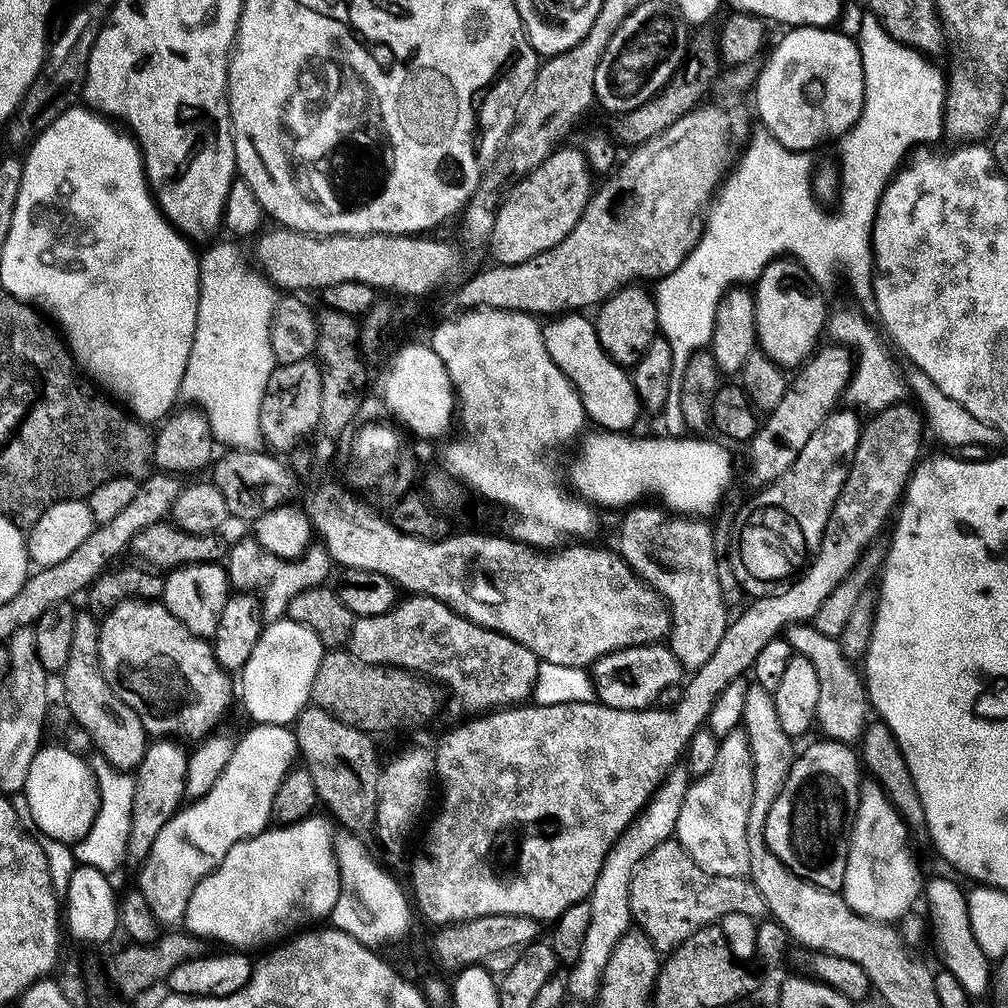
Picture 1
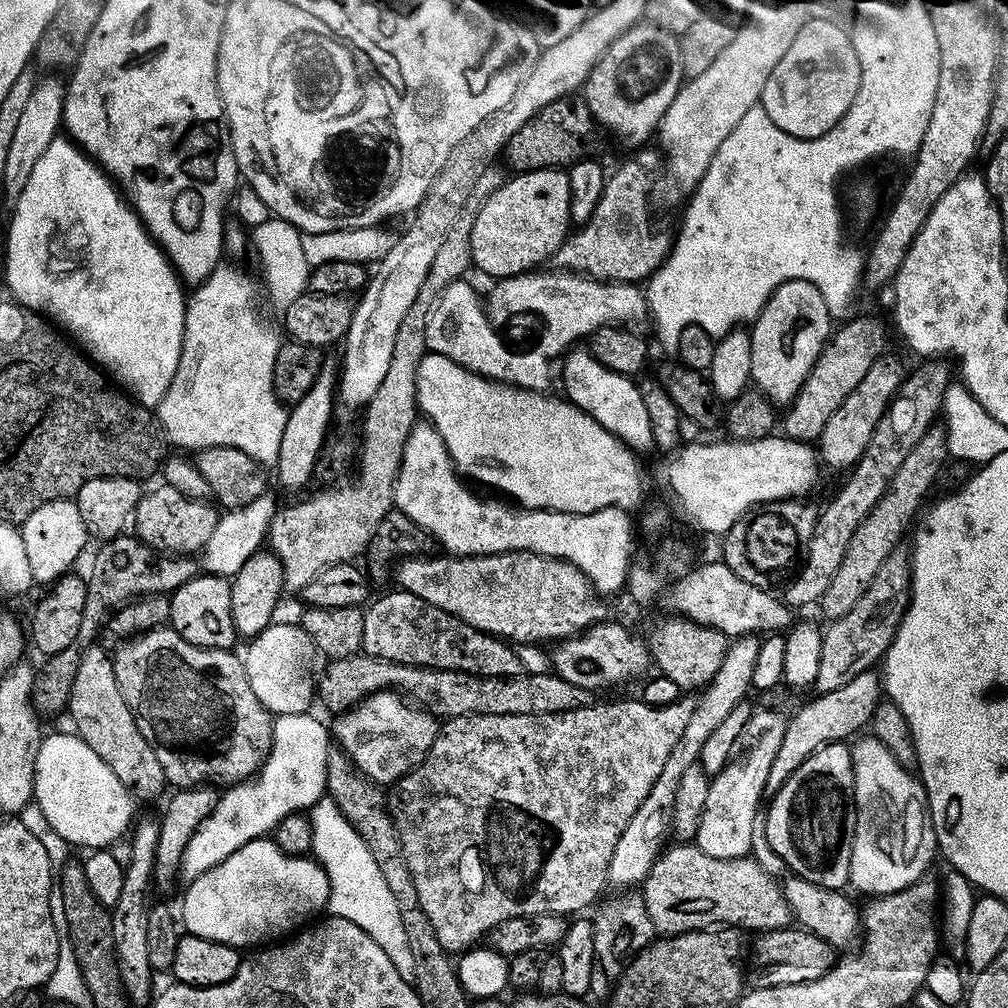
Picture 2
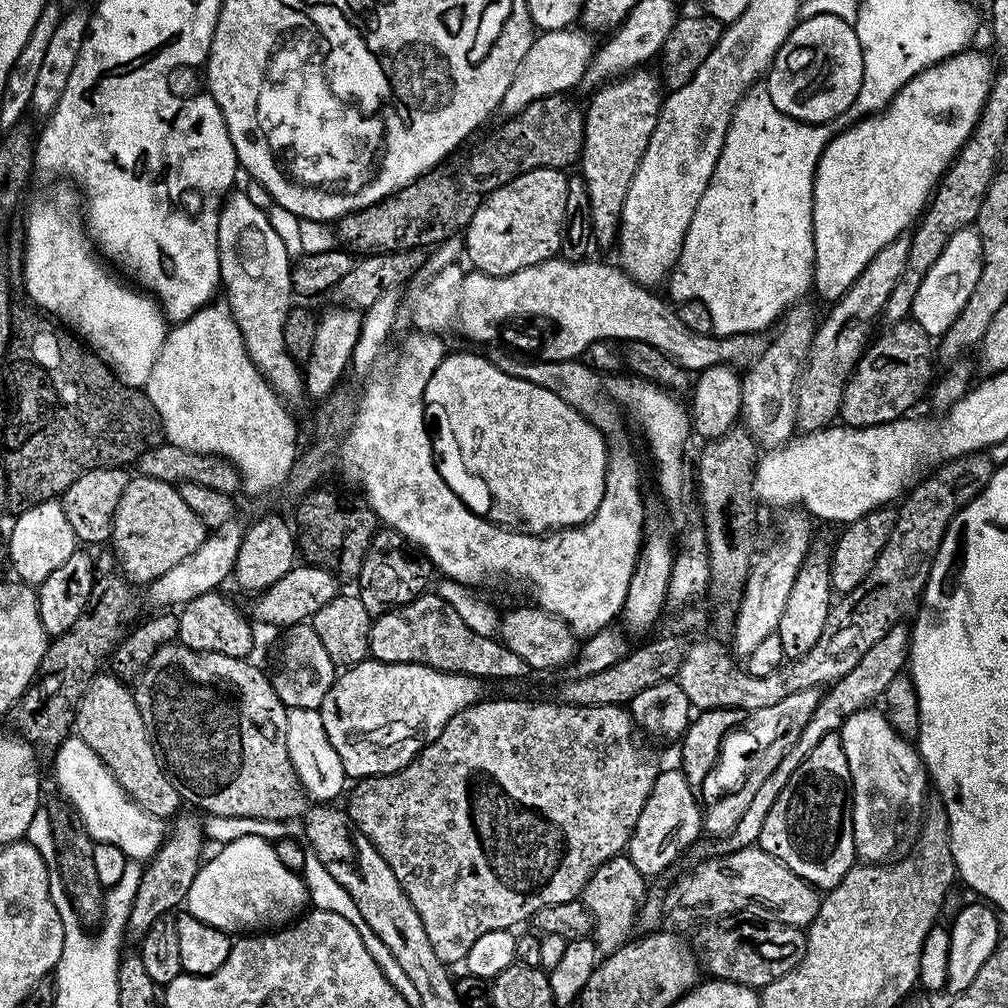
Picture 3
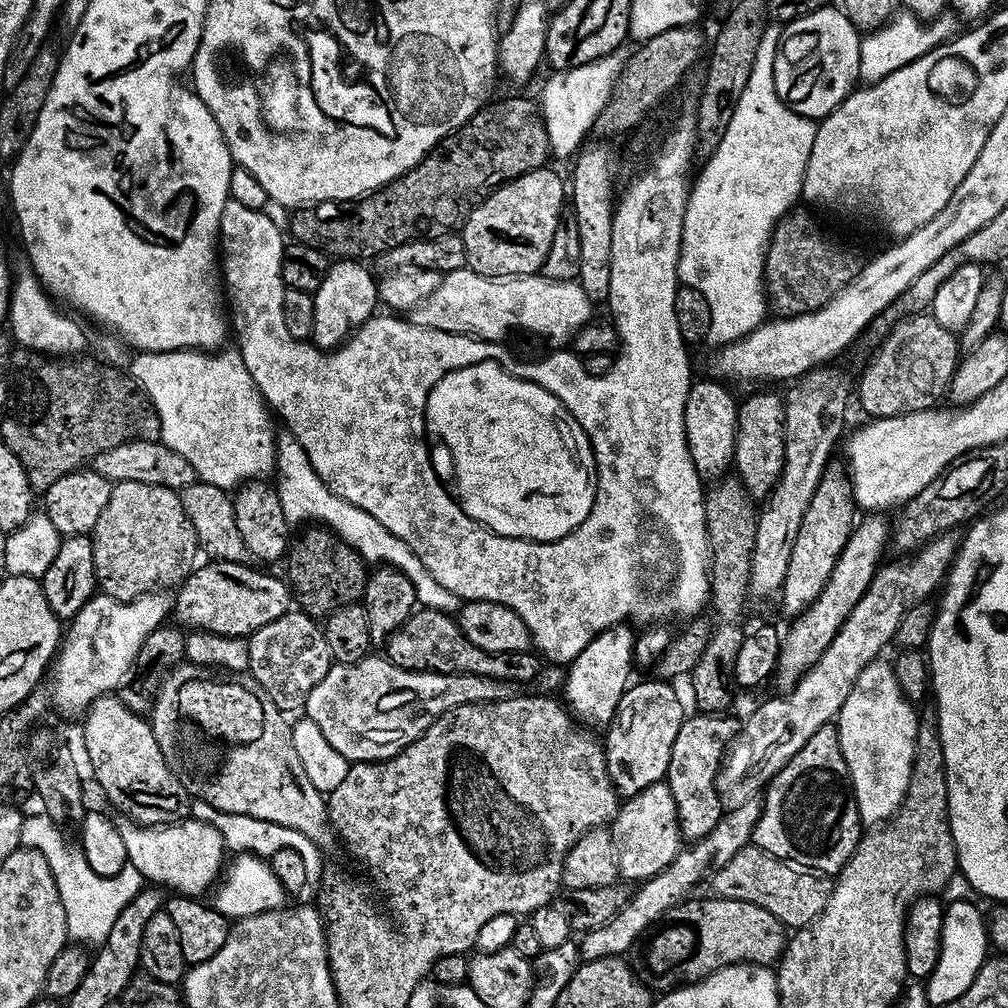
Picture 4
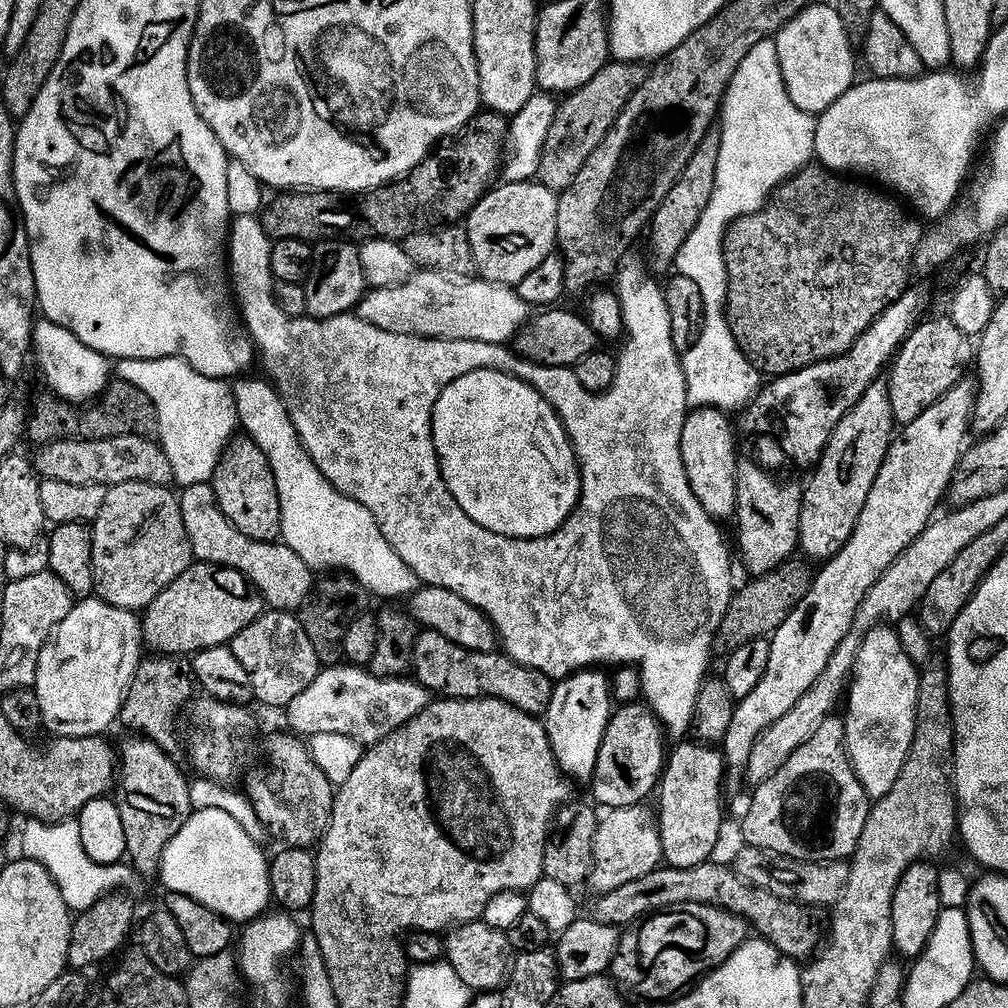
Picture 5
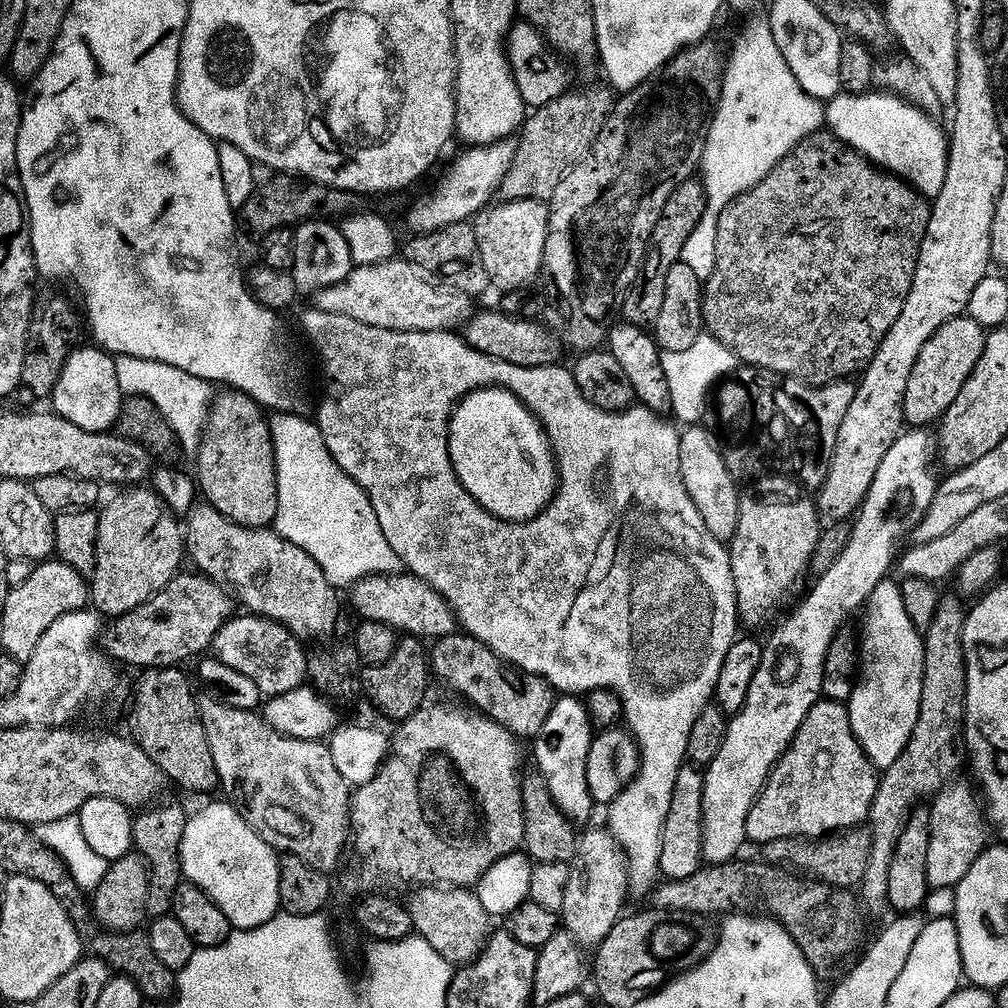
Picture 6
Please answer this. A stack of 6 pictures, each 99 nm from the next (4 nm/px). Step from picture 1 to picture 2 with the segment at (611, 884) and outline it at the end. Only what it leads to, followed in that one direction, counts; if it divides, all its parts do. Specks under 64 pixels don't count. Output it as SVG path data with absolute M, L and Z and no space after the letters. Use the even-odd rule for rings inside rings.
M747 634L735 637L723 649L718 670L712 675L712 681L699 693L694 714L690 714L690 723L686 730L682 730L682 738L674 742L674 750L670 750L670 758L666 758L666 766L662 766L662 774L658 774L654 786L650 786L650 794L646 794L638 810L634 810L634 818L626 822L626 830L622 830L618 846L614 846L614 854L608 867L608 880L611 883L640 886L648 879L653 862L665 847L664 835L669 835L672 827L672 811L682 774L686 774L687 768L699 761L702 746L706 746L706 738L710 738L710 734L718 730L718 726L729 716L730 710L734 710L734 706L745 703L744 695L753 691L754 662L758 662L760 642L759 635Z

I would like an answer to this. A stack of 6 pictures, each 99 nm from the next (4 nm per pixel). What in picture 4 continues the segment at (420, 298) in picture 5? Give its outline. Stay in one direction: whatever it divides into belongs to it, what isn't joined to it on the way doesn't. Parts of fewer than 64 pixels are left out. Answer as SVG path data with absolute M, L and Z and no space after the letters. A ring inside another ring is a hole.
M462 267L443 273L443 280L428 299L410 312L412 323L434 330L463 332L480 340L503 341L511 332L537 332L540 336L553 336L557 345L569 343L581 327L593 317L593 301L576 280L551 280L543 274L531 276L483 276L470 267Z

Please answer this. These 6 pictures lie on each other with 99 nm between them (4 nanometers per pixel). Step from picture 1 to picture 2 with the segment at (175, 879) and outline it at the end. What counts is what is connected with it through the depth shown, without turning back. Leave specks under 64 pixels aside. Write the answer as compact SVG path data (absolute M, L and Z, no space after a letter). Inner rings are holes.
M304 710L278 716L272 722L272 749L255 778L234 784L217 799L214 810L194 830L180 859L179 875L193 880L214 865L220 864L234 850L271 833L292 813L303 813L319 802L328 787L330 732L320 720L307 716Z

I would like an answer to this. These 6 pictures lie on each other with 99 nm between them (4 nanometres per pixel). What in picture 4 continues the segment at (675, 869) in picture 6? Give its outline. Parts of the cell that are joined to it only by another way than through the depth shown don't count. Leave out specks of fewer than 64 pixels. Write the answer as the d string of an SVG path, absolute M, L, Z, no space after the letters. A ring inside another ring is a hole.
M732 714L695 715L685 718L675 735L666 777L670 794L674 794L676 813L680 816L681 837L688 842L706 838L706 834L718 826L722 815L722 797L717 792L716 780L725 763L726 753L742 728L741 721L736 721Z

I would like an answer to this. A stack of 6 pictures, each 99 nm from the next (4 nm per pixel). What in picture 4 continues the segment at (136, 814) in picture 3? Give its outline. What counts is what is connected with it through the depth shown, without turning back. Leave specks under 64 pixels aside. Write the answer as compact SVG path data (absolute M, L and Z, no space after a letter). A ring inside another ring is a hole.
M185 818L179 824L166 824L158 828L124 822L119 825L119 830L128 855L127 863L135 866L145 881L153 885L172 888L168 890L176 894L200 898L208 887L211 889L221 879L226 864L226 847L214 825Z

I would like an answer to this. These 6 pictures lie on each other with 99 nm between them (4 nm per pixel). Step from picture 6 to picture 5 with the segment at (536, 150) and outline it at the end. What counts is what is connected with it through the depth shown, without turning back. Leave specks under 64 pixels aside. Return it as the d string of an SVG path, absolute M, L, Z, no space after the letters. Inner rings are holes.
M609 62L602 70L598 70L598 74L594 74L594 78L590 78L590 82L575 88L559 101L544 143L544 153L540 155L539 183L553 190L563 190L570 186L570 182L574 182L578 170L582 170L586 158L590 158L594 146L606 138L618 114L632 97L632 91L644 81L645 75L643 63Z

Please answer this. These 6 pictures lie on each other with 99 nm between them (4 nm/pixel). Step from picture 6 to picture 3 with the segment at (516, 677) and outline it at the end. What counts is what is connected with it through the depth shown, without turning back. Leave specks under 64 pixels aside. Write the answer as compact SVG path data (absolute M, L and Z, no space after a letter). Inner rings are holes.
M429 590L424 595L406 602L402 607L390 610L386 614L375 617L370 630L370 646L368 647L371 659L381 660L384 664L425 664L428 668L437 668L439 672L461 672L467 676L479 676L492 680L512 680L515 676L529 675L530 669L526 661L518 658L514 650L500 643L499 639L482 634L474 634L466 622L458 615L458 610L450 606L435 591Z

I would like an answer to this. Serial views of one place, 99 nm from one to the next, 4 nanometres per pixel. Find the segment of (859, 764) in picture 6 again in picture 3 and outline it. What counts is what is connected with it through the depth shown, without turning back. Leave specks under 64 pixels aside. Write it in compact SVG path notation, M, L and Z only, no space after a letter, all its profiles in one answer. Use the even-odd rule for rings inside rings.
M839 732L826 734L794 770L790 782L778 794L778 802L766 814L759 847L778 858L817 890L838 886L857 863L852 829L852 779Z

